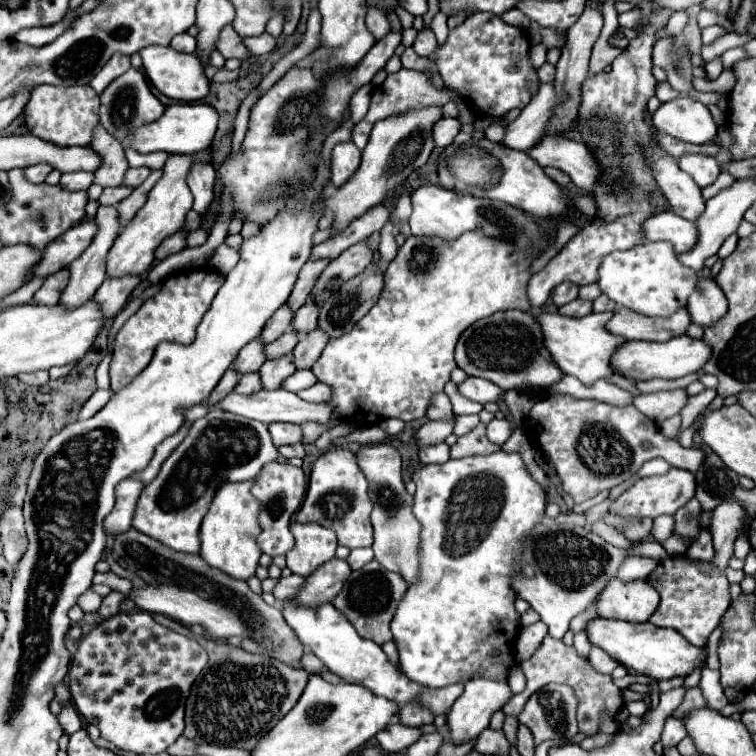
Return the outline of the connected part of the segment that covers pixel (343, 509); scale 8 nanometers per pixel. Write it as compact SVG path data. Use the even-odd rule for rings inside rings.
M330 447L316 459L312 467L306 499L300 511L296 513L296 521L300 523L316 521L318 525L336 531L338 545L356 549L372 545L370 513L372 513L372 501L368 497L368 481L356 463L356 455L350 449Z

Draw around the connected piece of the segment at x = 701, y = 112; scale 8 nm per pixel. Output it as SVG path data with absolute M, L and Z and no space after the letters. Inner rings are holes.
M686 95L662 103L654 111L652 123L658 131L694 145L702 145L716 137L716 123L710 111L700 101Z

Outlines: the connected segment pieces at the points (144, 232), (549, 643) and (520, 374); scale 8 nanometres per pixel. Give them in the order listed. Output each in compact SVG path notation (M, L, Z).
M204 149L196 155L170 155L168 157L166 165L164 165L164 175L150 191L148 201L116 237L112 249L106 257L106 275L108 277L124 277L124 275L140 277L140 275L144 275L154 263L154 251L160 245L160 241L184 225L186 213L192 209L192 195L188 193L188 187L186 187L186 175L188 175L192 161L212 163L212 153L208 149Z
M544 637L540 649L536 649L536 653L528 661L522 663L522 671L526 675L526 689L506 701L506 705L504 705L506 715L518 715L524 709L530 695L548 683L564 683L574 689L576 699L578 699L578 727L580 727L580 733L584 733L584 735L598 733L602 711L608 709L610 713L616 713L622 707L620 689L616 689L616 685L612 683L612 677L596 673L596 669L592 669L590 661L586 657L580 657L574 647L568 647L558 639Z
M498 311L492 317L470 325L456 345L456 363L472 377L482 377L496 383L502 391L538 389L558 383L564 373L554 365L542 337L540 323L528 311Z

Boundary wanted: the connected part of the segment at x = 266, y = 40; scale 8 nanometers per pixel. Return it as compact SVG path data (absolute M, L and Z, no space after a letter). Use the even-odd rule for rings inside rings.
M262 33L262 35L258 35L258 37L246 37L246 39L242 39L244 41L244 45L246 45L246 49L250 49L250 53L252 55L264 55L264 53L270 53L274 47L276 47L276 39L272 37L272 35L268 35L268 33Z

